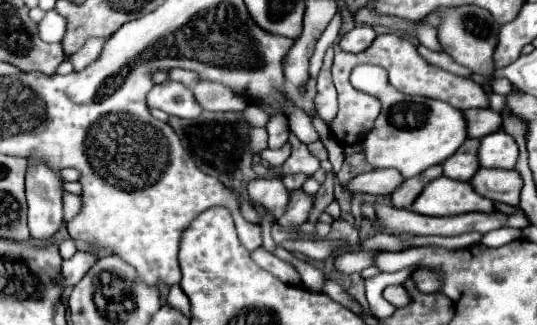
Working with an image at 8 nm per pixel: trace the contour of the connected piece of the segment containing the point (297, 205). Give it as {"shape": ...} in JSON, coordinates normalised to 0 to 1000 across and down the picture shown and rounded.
{"shape":[[[547,585],[540,597],[540,628],[533,658],[518,677],[518,689],[525,702],[555,702],[574,677],[574,658],[585,634],[585,603],[562,591],[562,585]]]}

